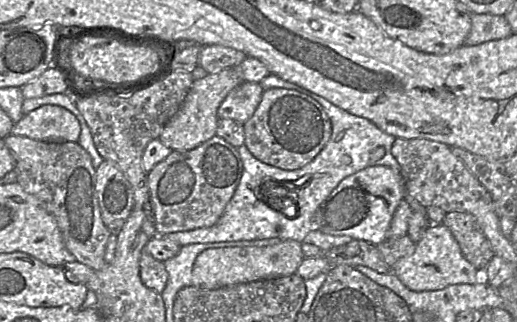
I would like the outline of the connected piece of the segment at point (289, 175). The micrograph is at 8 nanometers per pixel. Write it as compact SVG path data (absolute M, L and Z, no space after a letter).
M275 74L268 75L259 84L264 90L296 90L318 102L332 125L332 135L327 144L312 161L296 170L283 170L265 164L255 158L245 145L237 147L243 166L242 176L219 220L211 227L157 236L174 241L180 246L271 238L303 242L311 232L311 218L314 212L344 178L371 166L387 166L399 171L399 165L391 153L396 138L383 132L371 121L355 116L310 90L285 81Z

